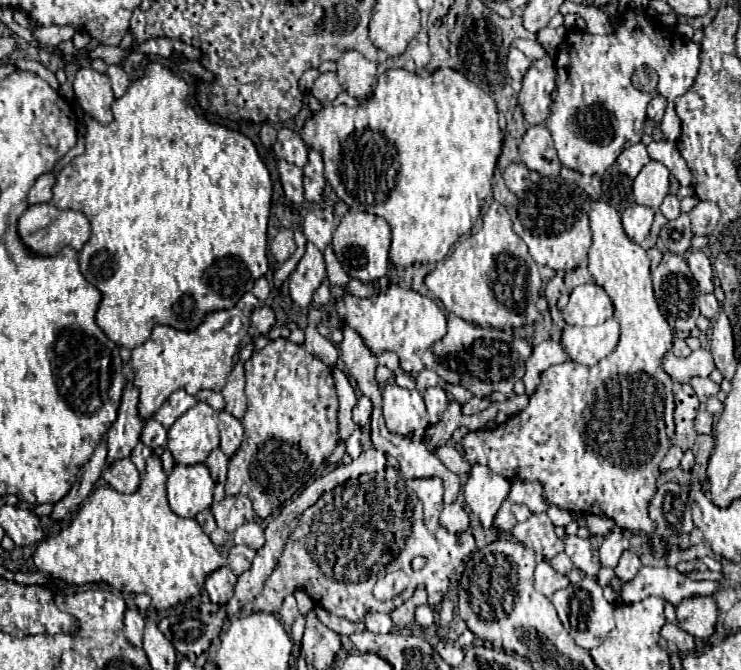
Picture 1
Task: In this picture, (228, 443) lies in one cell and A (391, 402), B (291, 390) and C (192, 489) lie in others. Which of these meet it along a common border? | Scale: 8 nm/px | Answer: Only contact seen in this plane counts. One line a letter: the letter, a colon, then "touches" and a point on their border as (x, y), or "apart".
A: apart
B: touches (242, 440)
C: apart

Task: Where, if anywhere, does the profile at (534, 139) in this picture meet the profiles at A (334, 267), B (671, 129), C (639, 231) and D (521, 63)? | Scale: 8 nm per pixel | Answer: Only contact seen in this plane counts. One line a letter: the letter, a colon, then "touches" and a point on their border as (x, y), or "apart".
A: apart
B: touches (553, 145)
C: apart
D: apart

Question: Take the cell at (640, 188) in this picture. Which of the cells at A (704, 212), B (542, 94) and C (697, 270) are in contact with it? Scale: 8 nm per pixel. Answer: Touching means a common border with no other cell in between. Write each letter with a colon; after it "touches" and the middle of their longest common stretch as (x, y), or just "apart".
A: apart
B: apart
C: apart

